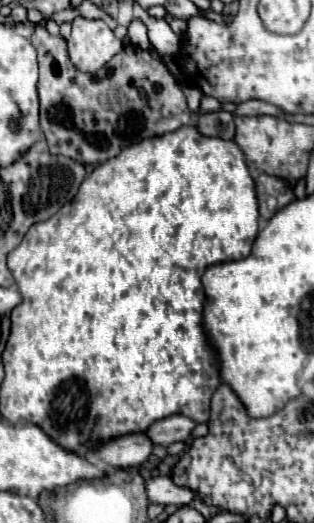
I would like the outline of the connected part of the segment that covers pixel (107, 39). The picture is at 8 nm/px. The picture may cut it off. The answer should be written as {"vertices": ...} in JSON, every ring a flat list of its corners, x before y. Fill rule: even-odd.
{"vertices":[[74,19,72,35,68,39,68,55,80,71,100,71,120,49,120,39,114,37,112,29,104,21]]}

